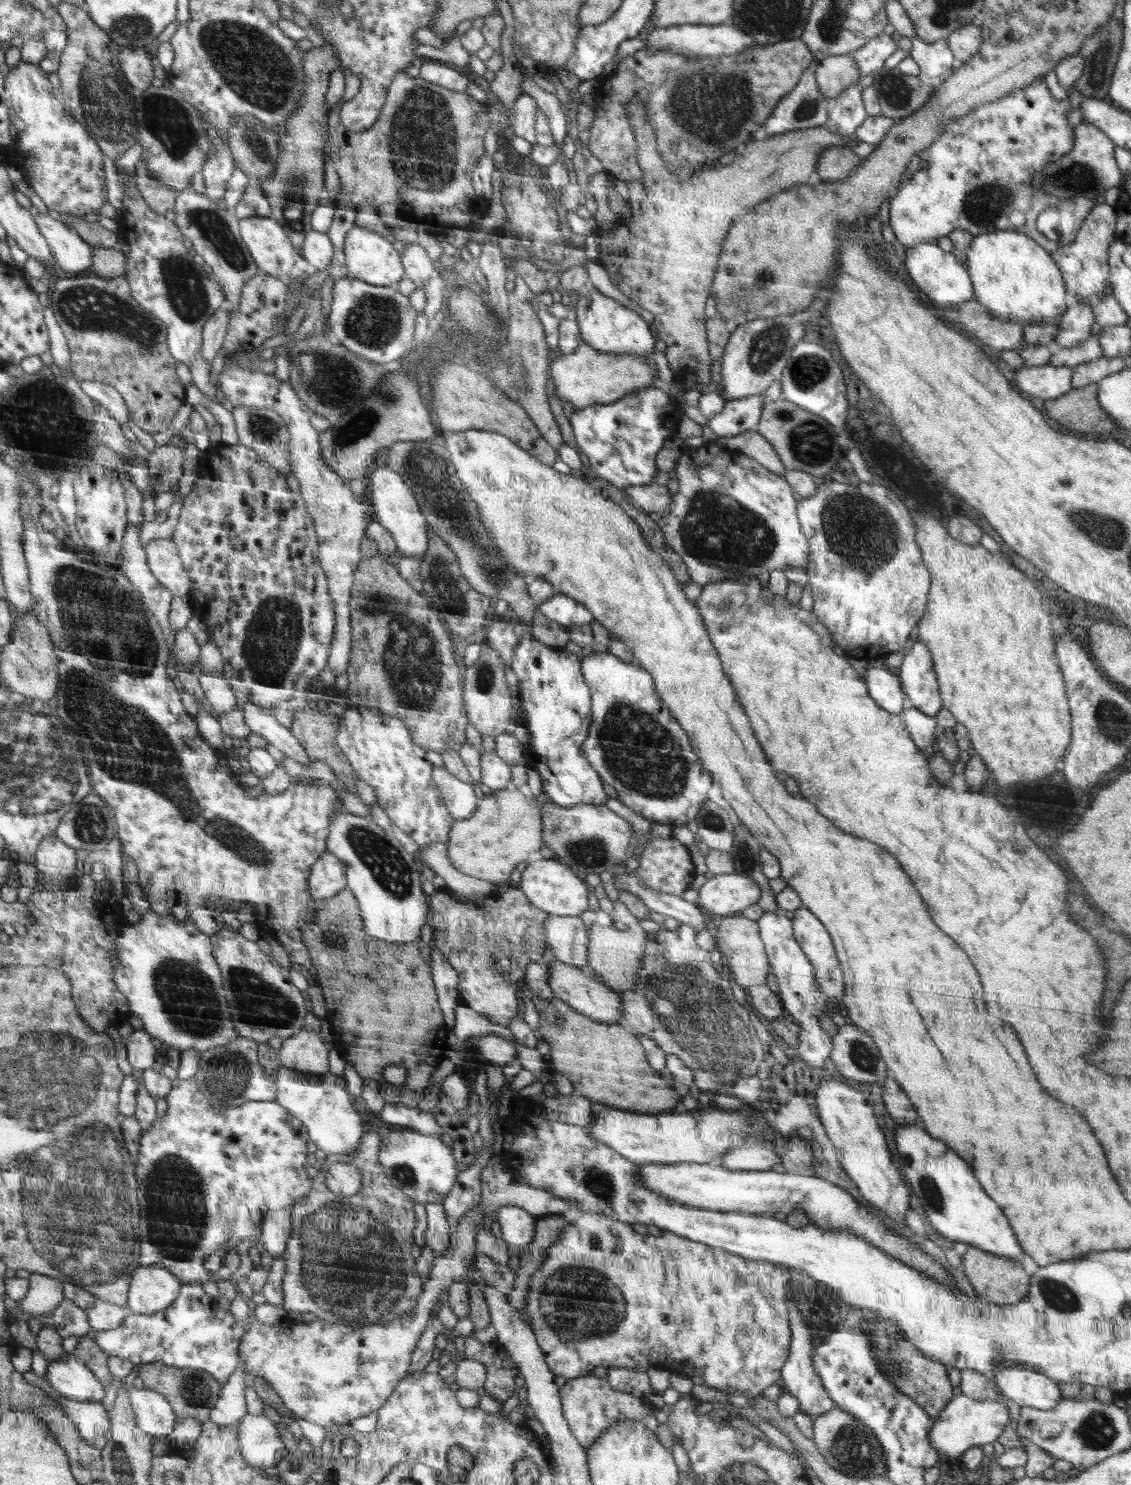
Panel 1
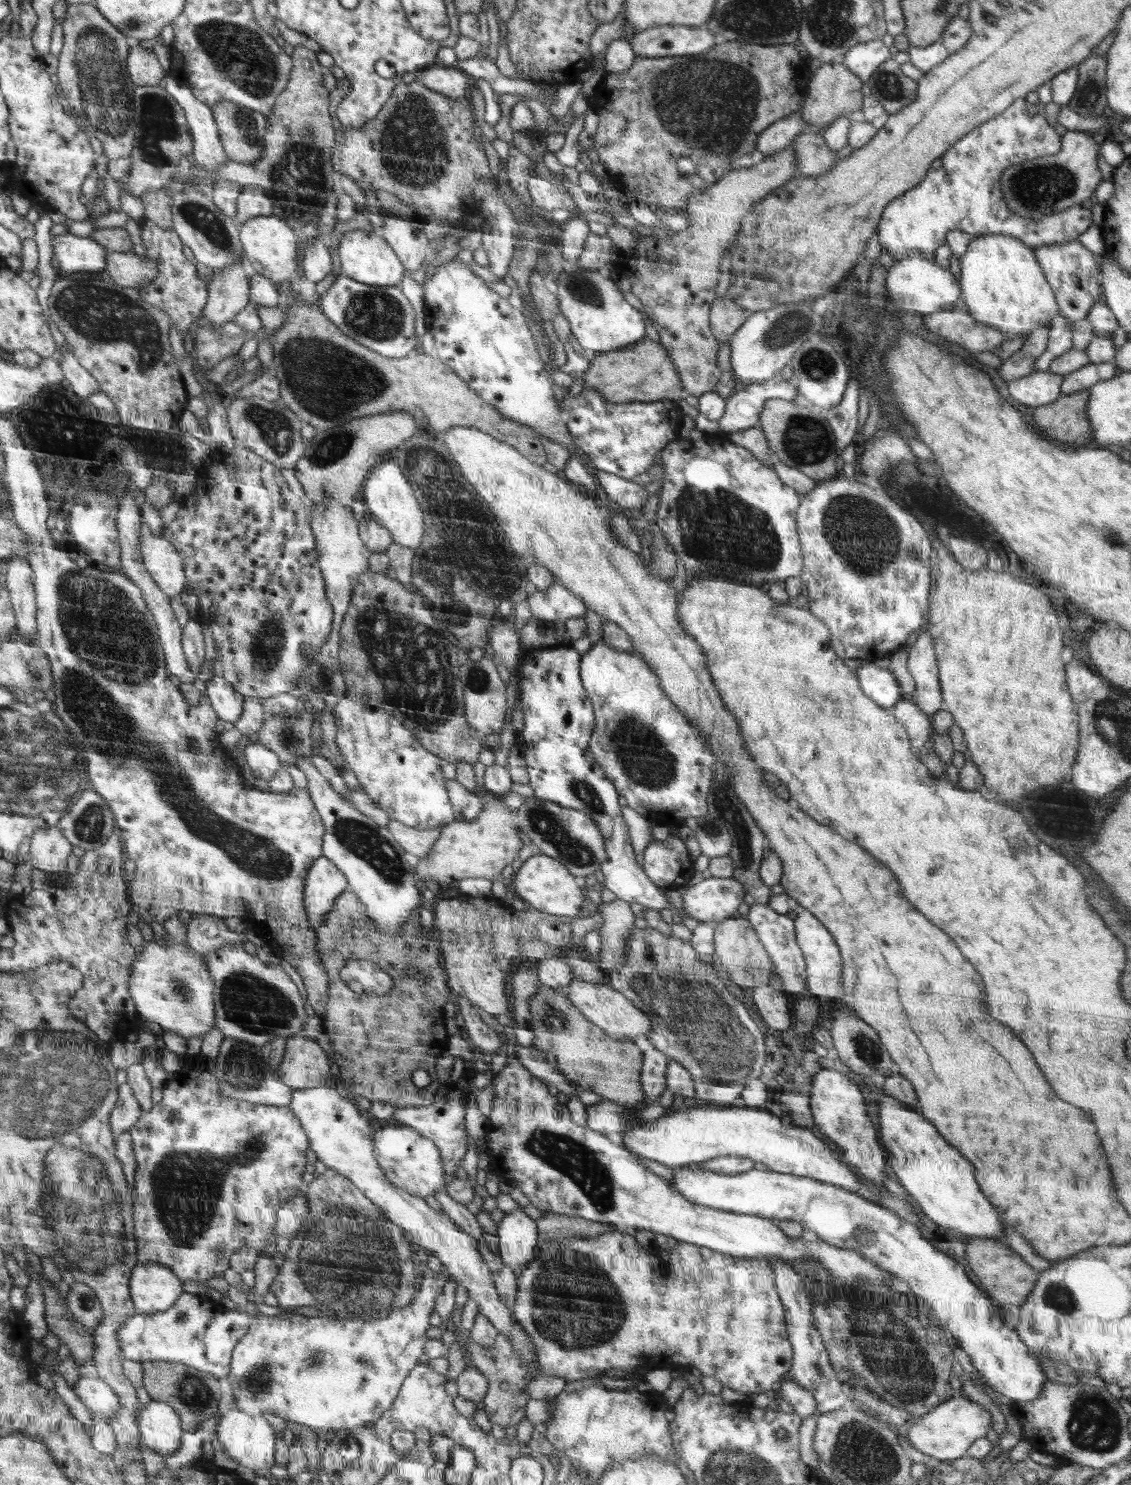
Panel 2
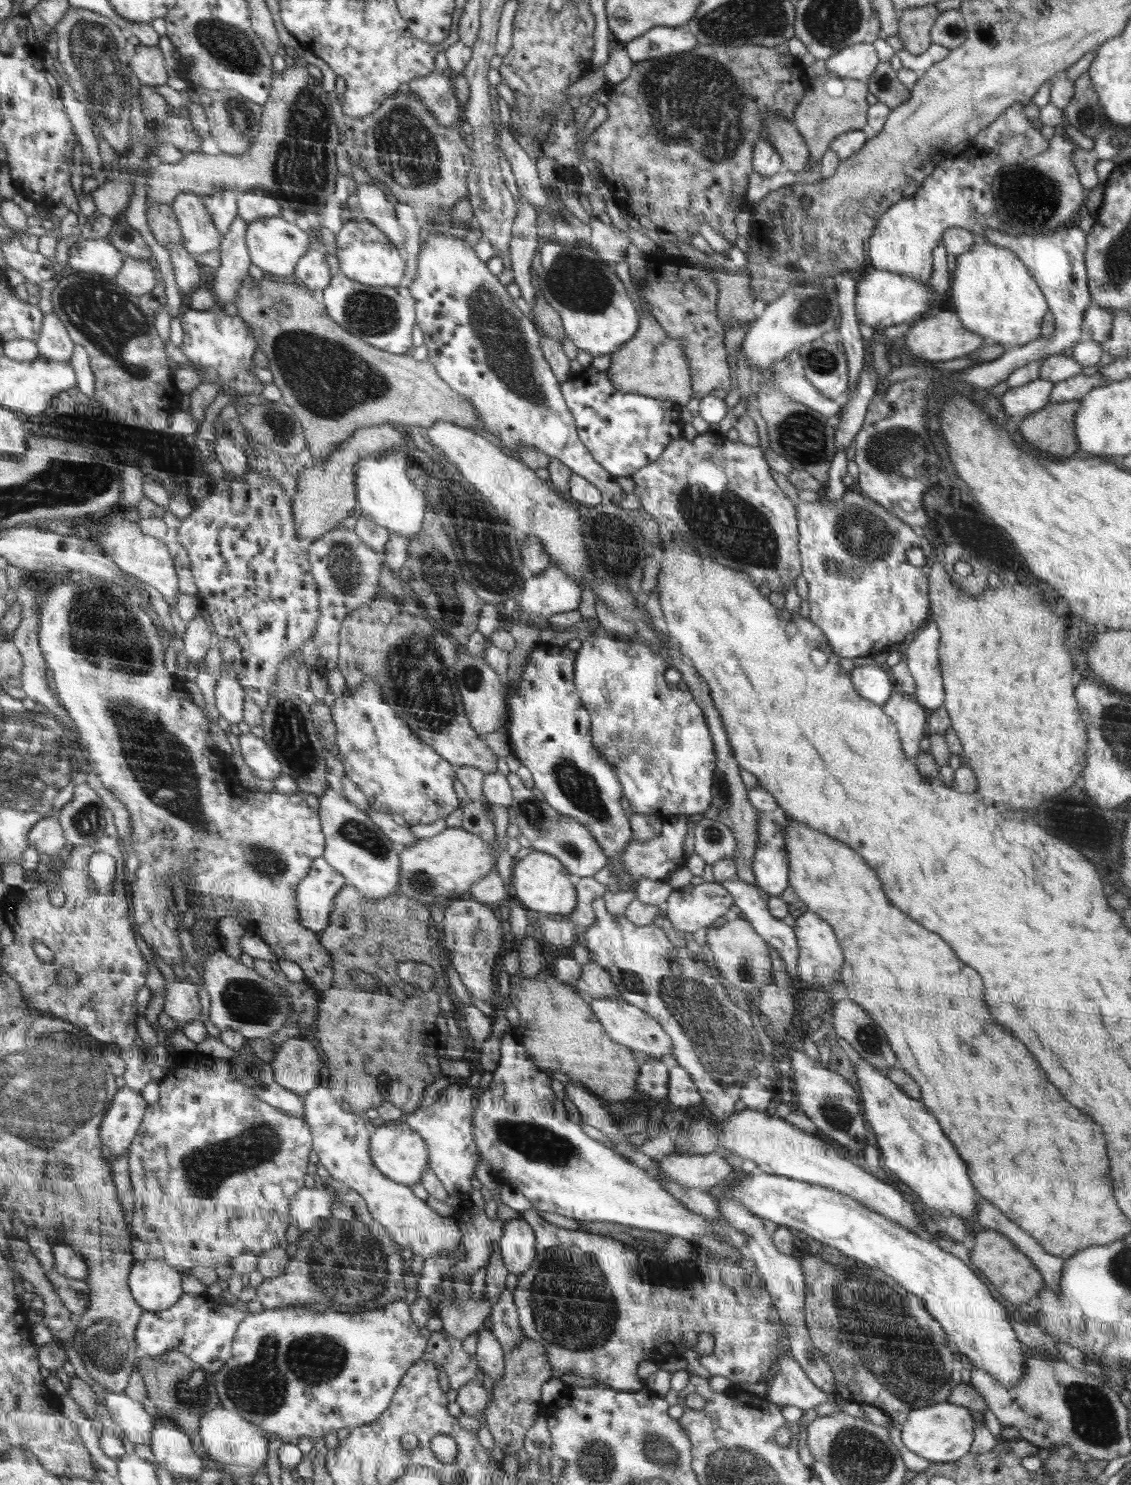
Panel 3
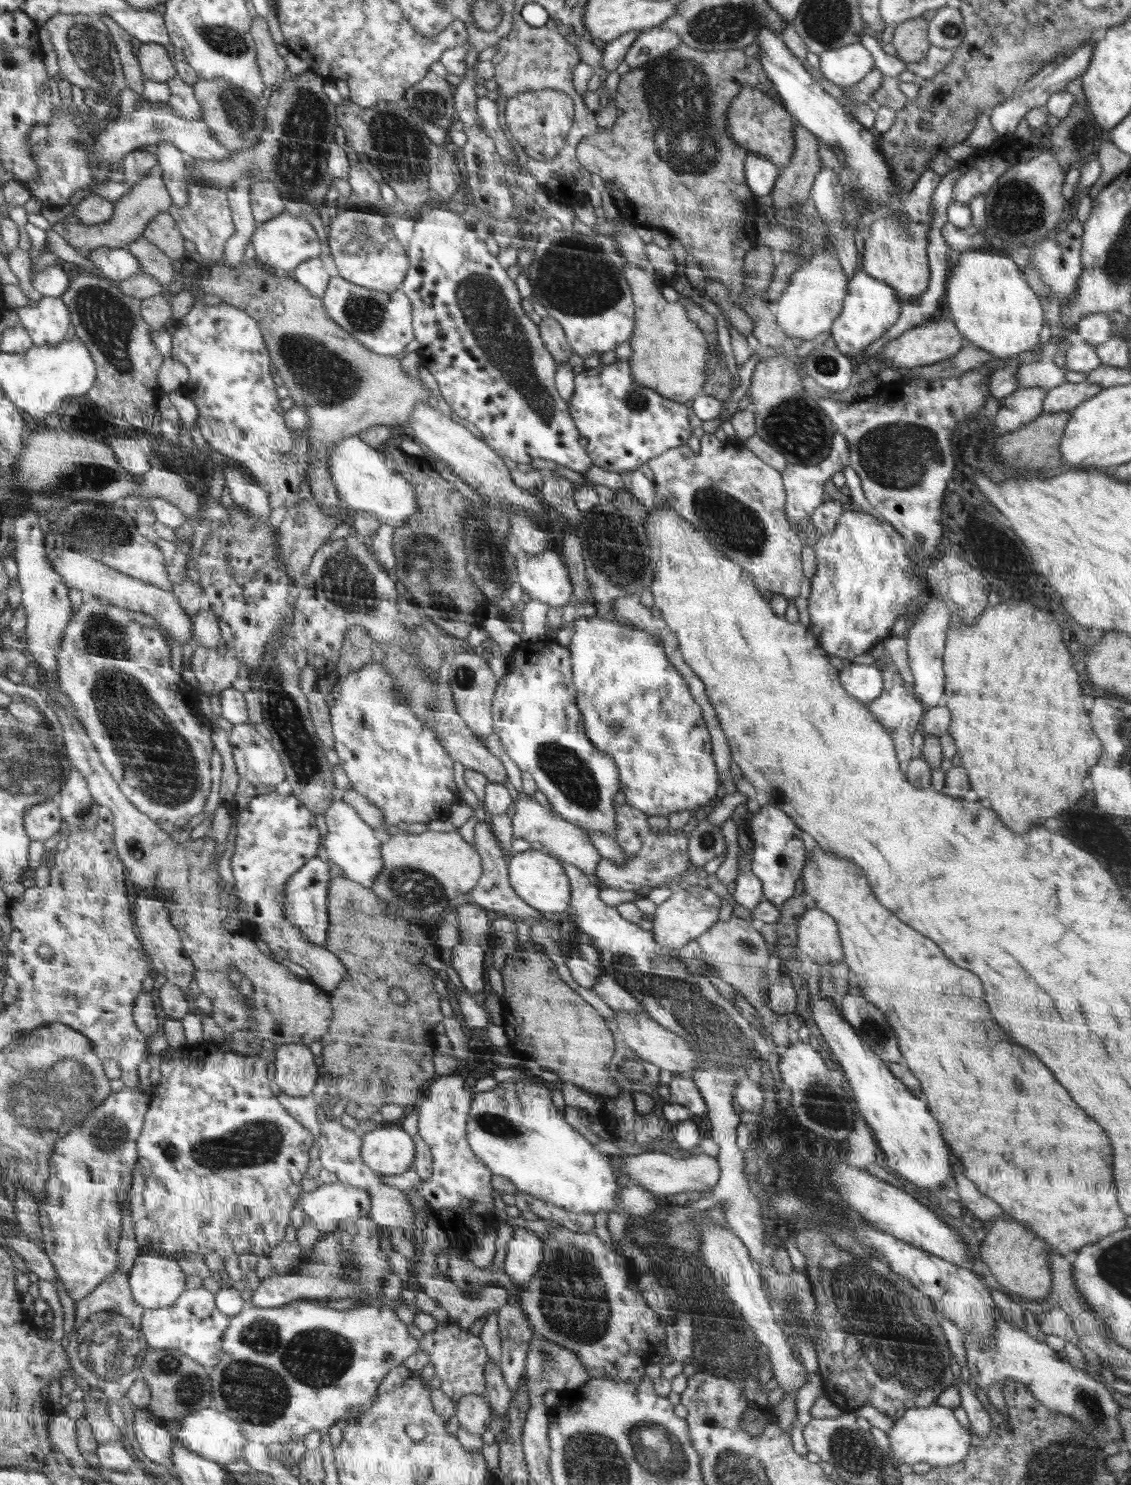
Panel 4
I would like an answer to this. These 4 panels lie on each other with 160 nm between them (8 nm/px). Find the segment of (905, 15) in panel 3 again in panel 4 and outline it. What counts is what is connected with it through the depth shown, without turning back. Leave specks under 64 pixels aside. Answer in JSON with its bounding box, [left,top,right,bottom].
[891,16,932,63]

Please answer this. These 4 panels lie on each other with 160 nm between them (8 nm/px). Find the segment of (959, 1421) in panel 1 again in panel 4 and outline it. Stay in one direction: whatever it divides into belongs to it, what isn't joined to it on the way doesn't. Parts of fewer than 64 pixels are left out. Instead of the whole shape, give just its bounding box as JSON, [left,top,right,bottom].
[887,1404,972,1467]

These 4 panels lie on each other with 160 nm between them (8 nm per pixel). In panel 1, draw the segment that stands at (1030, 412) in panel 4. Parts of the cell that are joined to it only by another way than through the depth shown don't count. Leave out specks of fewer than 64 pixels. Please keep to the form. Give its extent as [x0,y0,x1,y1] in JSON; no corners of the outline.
[1016,364,1074,402]

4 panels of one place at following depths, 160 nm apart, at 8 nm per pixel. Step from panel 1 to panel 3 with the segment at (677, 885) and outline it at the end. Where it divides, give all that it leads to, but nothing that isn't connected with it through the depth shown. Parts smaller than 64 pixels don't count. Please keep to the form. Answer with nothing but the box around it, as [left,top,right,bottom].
[624,815,687,885]

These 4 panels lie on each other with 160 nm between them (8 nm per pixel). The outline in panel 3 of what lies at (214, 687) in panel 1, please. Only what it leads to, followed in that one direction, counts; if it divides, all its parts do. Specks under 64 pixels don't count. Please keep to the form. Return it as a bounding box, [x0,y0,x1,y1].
[214,674,246,724]

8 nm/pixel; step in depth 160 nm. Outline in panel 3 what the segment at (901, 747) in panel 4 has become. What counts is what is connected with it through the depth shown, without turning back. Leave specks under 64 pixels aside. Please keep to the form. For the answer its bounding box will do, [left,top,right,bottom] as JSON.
[881,688,926,761]

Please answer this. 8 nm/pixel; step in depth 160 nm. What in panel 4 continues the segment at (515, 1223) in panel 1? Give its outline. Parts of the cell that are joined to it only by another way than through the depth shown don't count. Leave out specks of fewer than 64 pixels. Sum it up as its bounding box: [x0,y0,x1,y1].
[502,1226,545,1288]

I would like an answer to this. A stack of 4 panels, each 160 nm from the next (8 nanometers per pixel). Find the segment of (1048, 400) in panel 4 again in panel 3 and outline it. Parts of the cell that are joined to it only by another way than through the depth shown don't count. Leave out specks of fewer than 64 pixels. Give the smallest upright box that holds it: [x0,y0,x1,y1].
[1049,372,1109,402]

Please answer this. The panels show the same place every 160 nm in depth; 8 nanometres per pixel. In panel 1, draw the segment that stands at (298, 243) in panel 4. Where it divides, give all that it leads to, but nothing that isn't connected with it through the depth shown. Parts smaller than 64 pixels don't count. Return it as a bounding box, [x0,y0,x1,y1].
[239,216,298,278]

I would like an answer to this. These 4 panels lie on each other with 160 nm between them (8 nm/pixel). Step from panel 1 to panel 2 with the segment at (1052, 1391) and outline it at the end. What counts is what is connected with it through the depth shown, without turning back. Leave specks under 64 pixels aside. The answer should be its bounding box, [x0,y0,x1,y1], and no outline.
[668,1166,1047,1404]

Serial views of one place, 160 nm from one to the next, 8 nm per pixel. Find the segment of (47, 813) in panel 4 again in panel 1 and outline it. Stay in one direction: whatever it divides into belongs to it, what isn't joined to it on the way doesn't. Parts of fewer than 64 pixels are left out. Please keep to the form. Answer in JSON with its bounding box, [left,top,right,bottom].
[35,835,81,890]

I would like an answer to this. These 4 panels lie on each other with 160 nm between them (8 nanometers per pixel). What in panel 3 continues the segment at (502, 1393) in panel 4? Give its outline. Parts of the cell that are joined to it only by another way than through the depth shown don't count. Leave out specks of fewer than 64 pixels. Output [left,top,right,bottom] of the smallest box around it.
[475,1327,505,1380]

